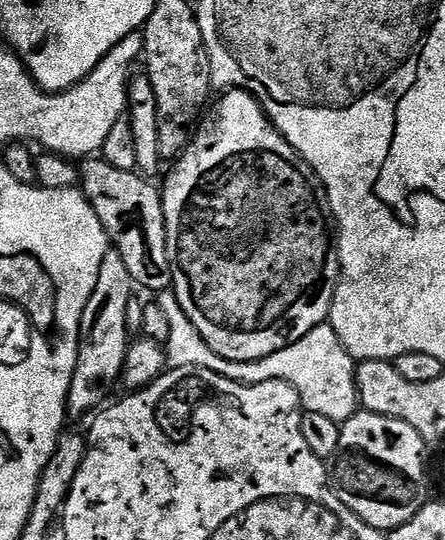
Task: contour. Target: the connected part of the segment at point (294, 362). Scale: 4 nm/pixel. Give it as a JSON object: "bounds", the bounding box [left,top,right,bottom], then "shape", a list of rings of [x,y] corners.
{"bounds":[156,290,358,425],"shape":[[[174,290],[157,292],[156,302],[168,317],[170,339],[164,344],[166,348],[166,361],[170,367],[203,367],[212,369],[212,373],[220,373],[237,383],[263,383],[279,379],[296,389],[303,408],[312,413],[321,413],[323,417],[332,417],[340,425],[353,415],[358,414],[358,382],[356,381],[356,360],[344,349],[340,337],[328,325],[312,329],[300,341],[280,349],[263,359],[251,363],[228,361],[220,357],[200,337],[196,325],[188,321],[188,313],[180,309],[180,301]]]}

